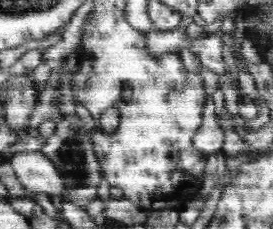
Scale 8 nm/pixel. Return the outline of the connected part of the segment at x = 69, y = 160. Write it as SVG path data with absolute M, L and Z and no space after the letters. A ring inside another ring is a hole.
M65 114L64 116L64 120L57 123L54 133L45 139L39 151L48 160L52 161L54 167L60 171L64 178L66 189L61 197L62 203L72 203L78 209L86 211L90 201L97 198L96 191L98 191L98 183L100 183L103 174L101 173L102 168L93 150L93 143L88 139L86 128L82 125L83 122L80 117ZM78 137L80 137L80 141L76 141Z

